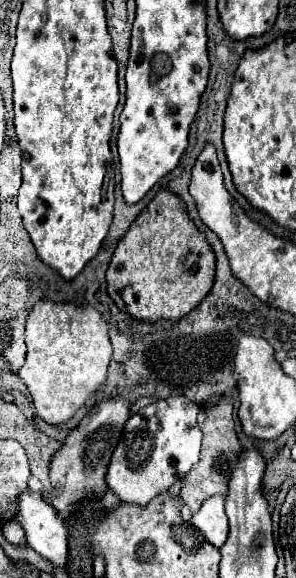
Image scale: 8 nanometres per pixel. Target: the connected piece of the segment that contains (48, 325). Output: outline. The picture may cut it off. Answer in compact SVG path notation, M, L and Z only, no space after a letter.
M40 299L26 319L26 361L18 375L28 385L36 413L52 425L68 421L106 381L112 345L108 325L92 305Z

